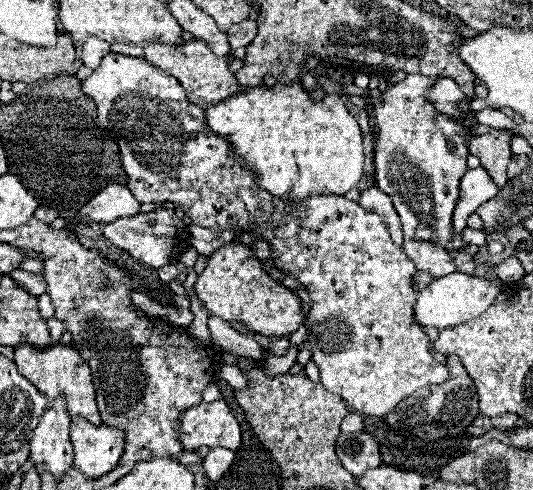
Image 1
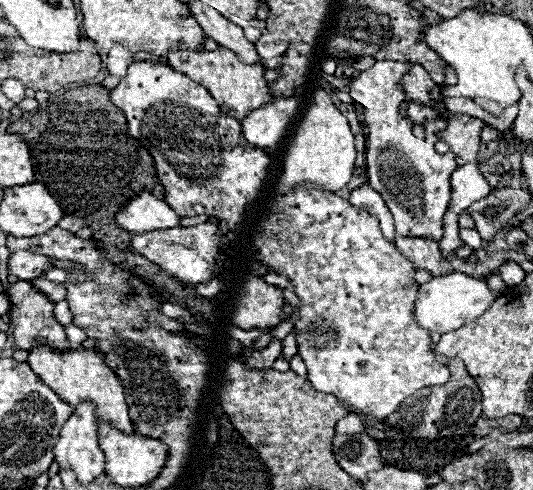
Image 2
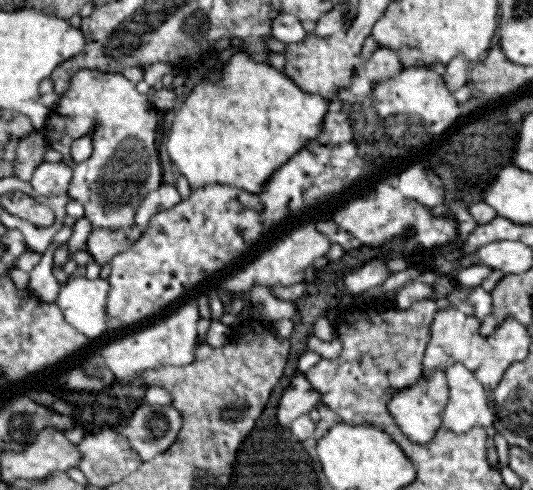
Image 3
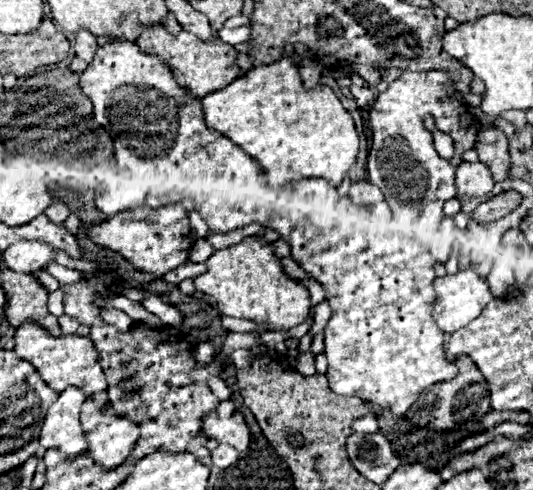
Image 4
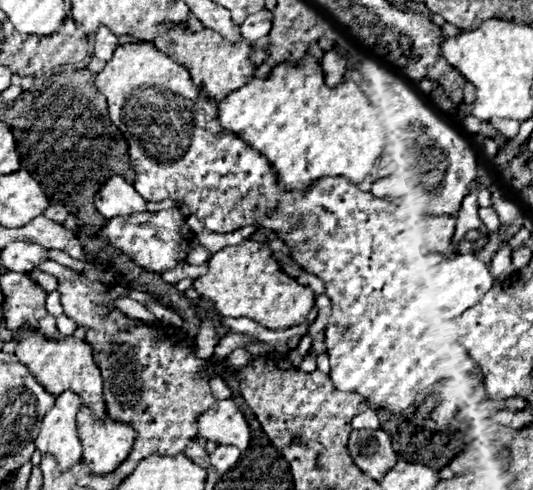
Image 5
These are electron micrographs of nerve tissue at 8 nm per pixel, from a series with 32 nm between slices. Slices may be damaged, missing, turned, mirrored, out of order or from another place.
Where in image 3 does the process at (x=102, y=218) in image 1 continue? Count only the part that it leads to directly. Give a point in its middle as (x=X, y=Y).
(x=419, y=183)

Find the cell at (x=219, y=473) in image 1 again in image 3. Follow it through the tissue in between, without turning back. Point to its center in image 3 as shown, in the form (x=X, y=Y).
(x=302, y=428)

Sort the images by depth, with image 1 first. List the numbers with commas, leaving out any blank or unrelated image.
1, 2, 5, 4, 3

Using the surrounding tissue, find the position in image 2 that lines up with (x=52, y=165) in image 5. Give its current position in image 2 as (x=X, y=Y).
(x=71, y=176)

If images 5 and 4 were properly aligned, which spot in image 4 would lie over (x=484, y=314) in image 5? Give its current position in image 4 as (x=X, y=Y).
(x=488, y=327)

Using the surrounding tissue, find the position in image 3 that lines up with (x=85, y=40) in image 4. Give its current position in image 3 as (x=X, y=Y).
(x=455, y=71)

